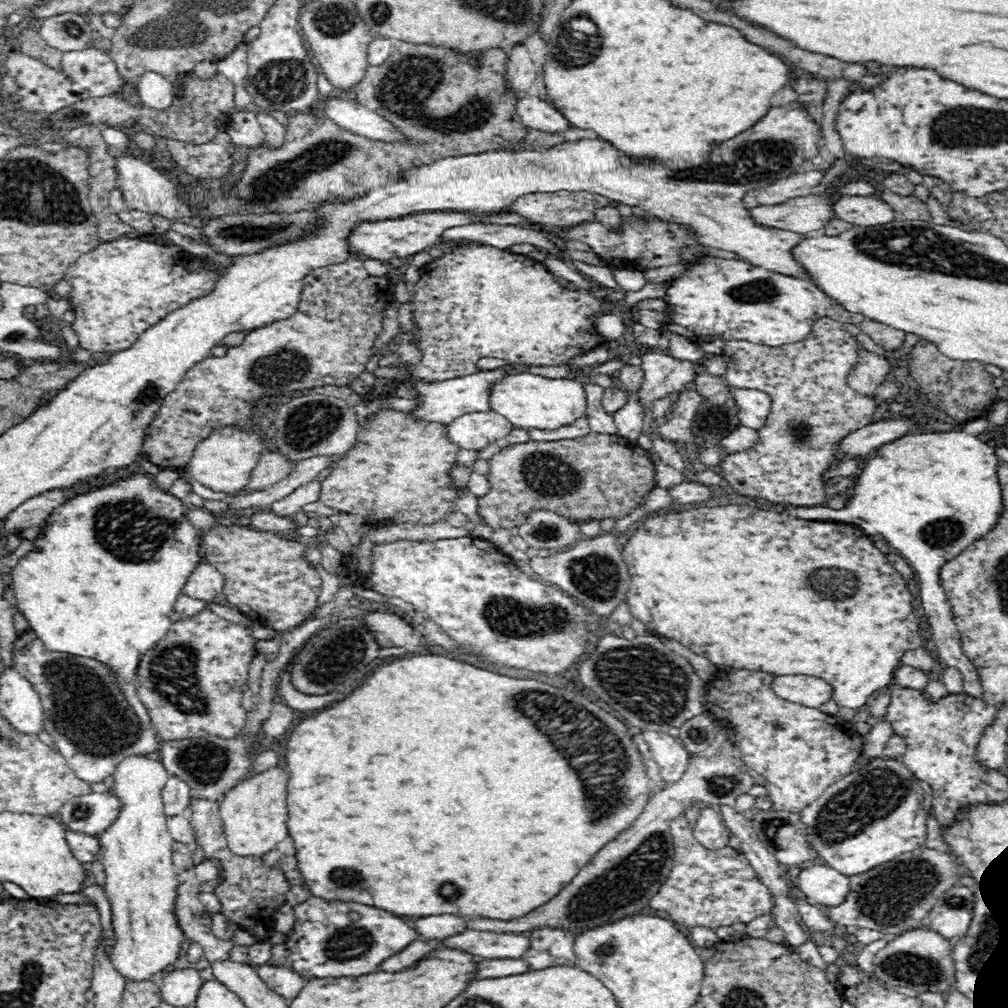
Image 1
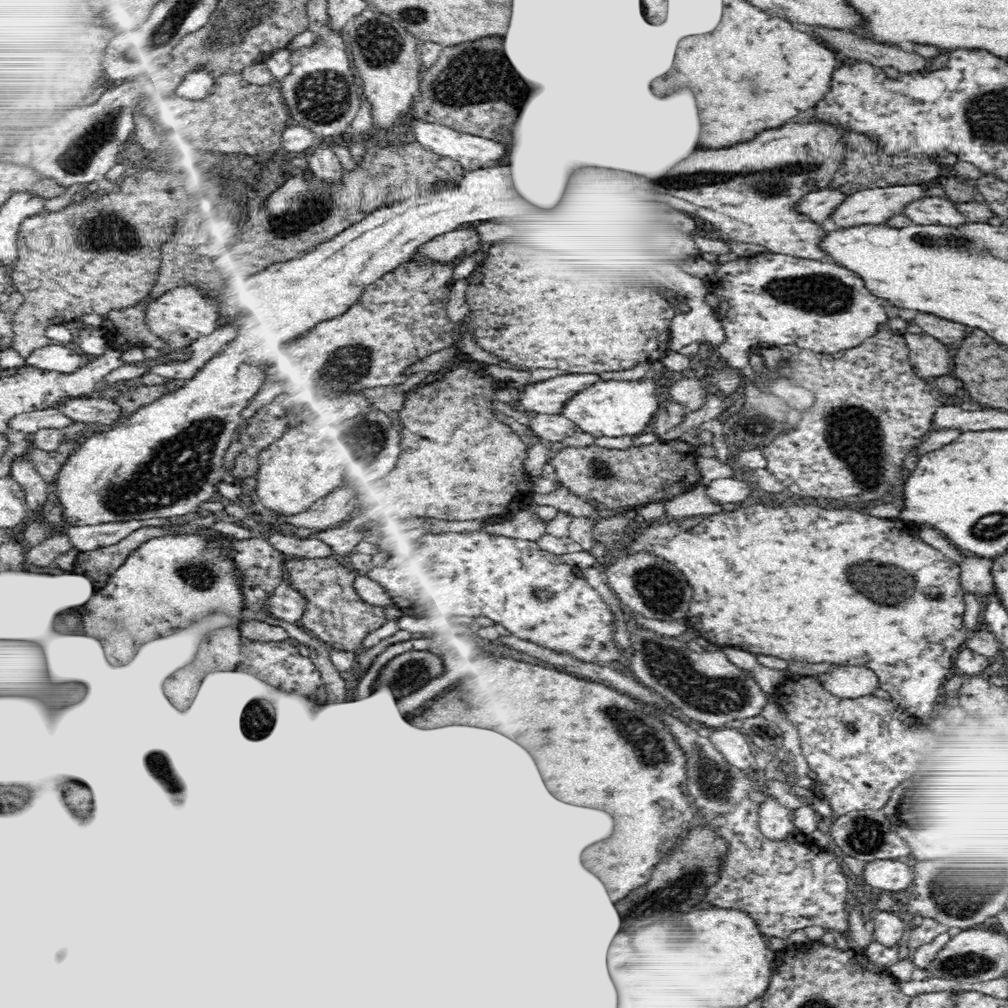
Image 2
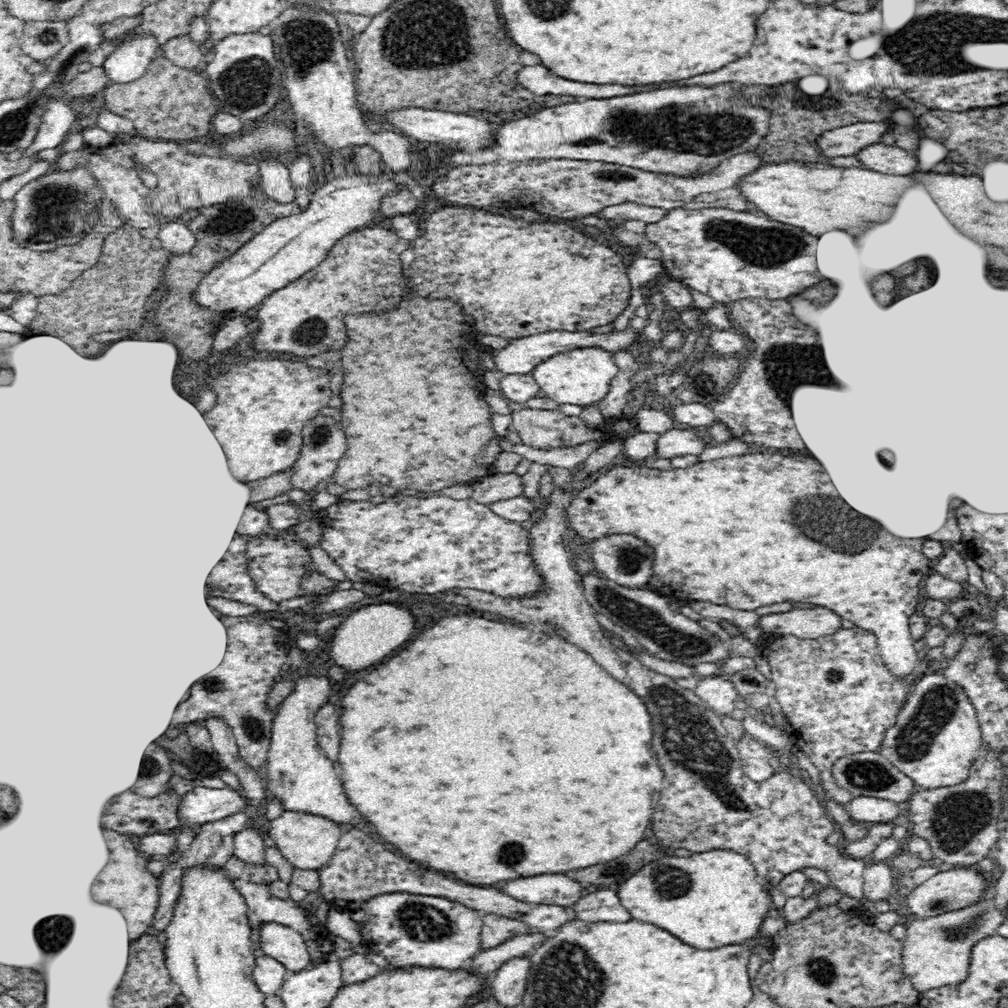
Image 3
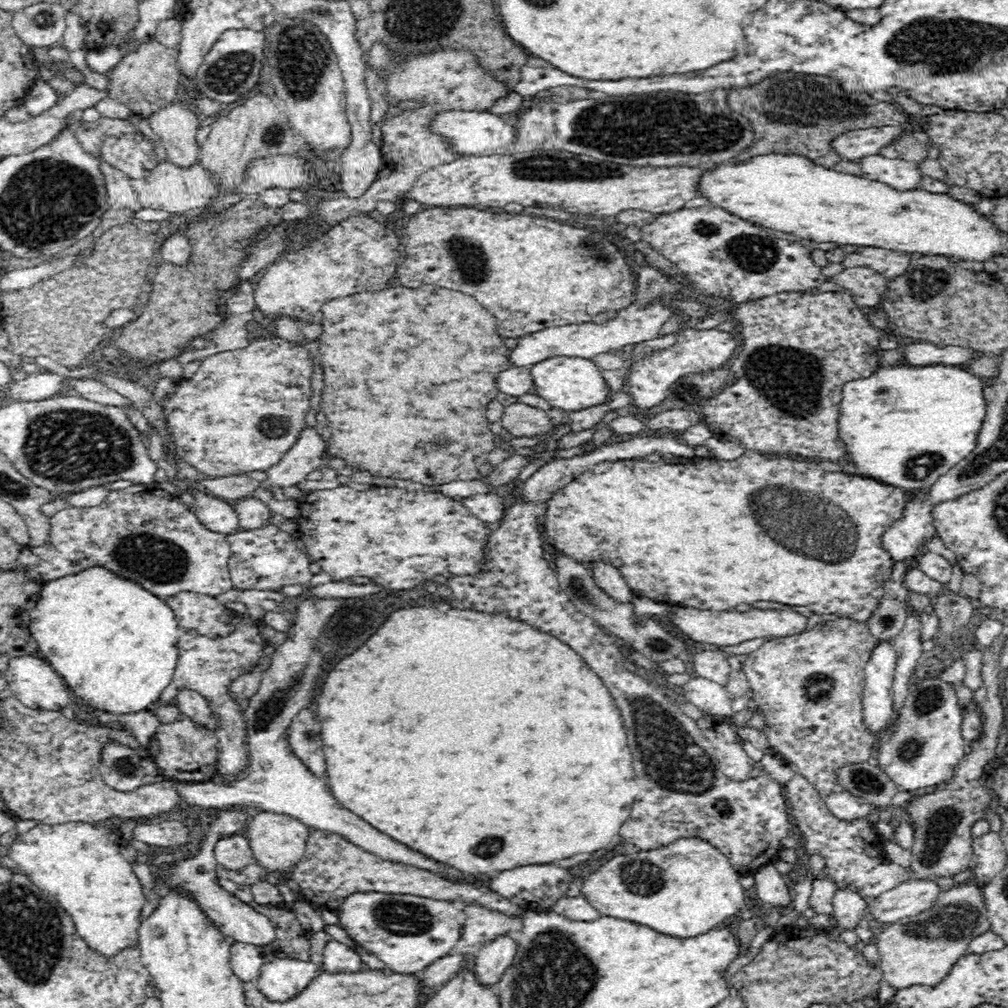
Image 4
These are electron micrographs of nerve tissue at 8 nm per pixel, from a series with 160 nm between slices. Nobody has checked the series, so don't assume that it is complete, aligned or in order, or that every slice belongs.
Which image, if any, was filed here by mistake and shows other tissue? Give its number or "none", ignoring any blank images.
none

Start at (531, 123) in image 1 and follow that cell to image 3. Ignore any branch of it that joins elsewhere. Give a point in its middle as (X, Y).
(919, 33)

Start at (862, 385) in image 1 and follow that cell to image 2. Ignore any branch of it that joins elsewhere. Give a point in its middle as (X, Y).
(931, 358)

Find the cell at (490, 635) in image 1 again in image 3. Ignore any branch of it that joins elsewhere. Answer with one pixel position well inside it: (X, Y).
(426, 546)

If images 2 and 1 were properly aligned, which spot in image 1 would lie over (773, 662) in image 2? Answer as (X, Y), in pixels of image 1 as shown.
(711, 664)

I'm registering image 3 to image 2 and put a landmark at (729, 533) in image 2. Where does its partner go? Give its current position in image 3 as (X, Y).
(691, 485)

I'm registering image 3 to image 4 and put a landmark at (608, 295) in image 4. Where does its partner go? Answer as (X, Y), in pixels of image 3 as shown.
(621, 296)

